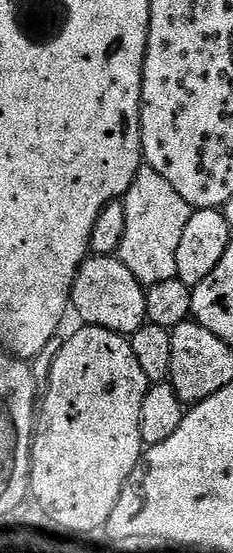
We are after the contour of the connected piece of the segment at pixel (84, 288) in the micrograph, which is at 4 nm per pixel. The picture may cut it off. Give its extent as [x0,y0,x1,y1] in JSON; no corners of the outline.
[70,255,147,338]

